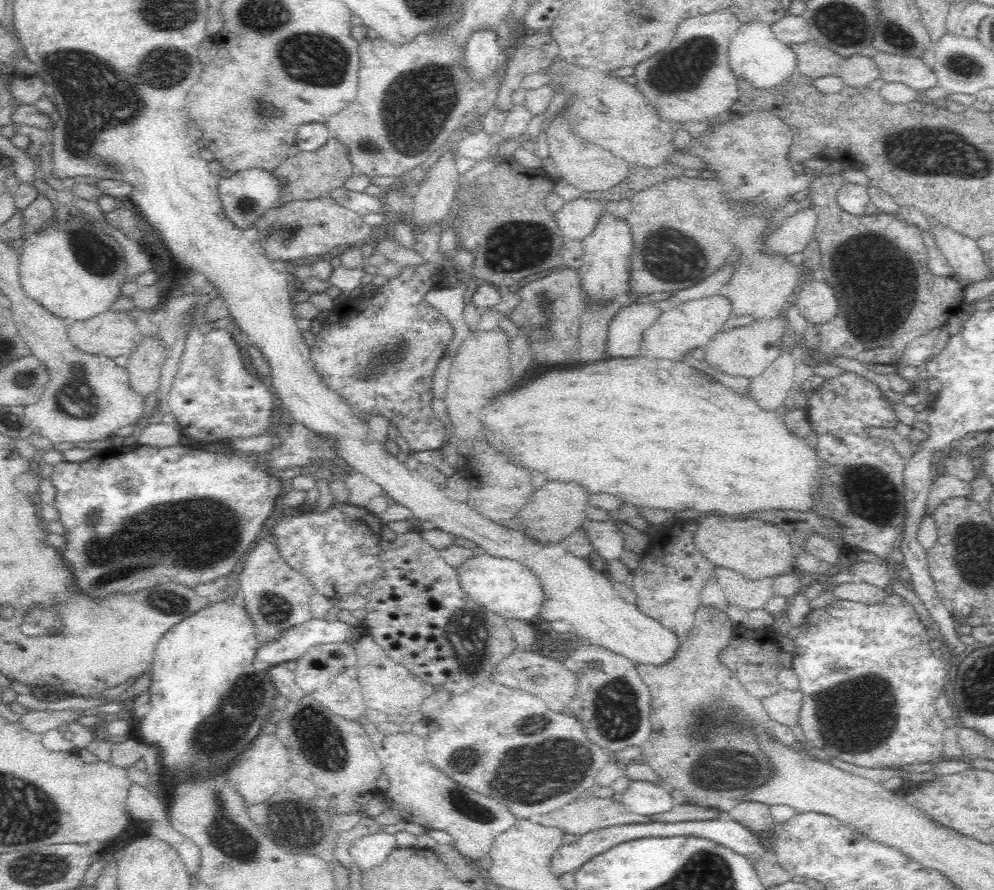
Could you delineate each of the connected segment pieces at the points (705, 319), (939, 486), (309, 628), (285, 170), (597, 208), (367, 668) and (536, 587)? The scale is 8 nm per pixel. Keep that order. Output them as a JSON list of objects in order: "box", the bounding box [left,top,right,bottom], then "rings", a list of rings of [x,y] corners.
[{"box":[639,296,730,360],"rings":[[[722,296],[690,300],[680,306],[663,310],[656,322],[642,332],[639,356],[678,360],[682,358],[682,354],[688,354],[694,348],[704,348],[722,328],[722,324],[730,318],[730,310],[730,302]]]},{"box":[927,471,972,515],"rings":[[[941,471],[941,474],[932,480],[931,490],[927,501],[928,515],[932,515],[934,510],[948,498],[970,497],[972,489],[969,482],[956,478],[951,474]]]},{"box":[253,619,358,671],"rings":[[[324,619],[308,620],[288,628],[279,638],[262,642],[256,650],[253,667],[267,671],[281,661],[296,660],[309,648],[319,644],[351,641],[358,631],[344,622],[326,622]]]},{"box":[272,136,355,207],"rings":[[[330,136],[326,144],[322,148],[318,148],[316,152],[294,151],[293,154],[296,156],[284,160],[272,172],[272,175],[280,183],[280,196],[274,202],[274,207],[281,207],[292,201],[312,200],[328,196],[330,191],[342,187],[345,180],[355,173],[352,163],[348,159],[347,150],[342,144],[336,142],[333,136]]]},{"box":[552,197,608,240],"rings":[[[576,197],[572,200],[566,201],[564,206],[558,212],[552,213],[553,219],[563,232],[563,236],[571,238],[572,240],[584,240],[596,226],[596,220],[606,213],[605,203],[608,200],[592,199],[586,197]]]},{"box":[352,633,434,718],"rings":[[[359,633],[358,637],[353,639],[352,645],[358,655],[358,680],[363,692],[366,710],[384,712],[391,718],[393,715],[405,717],[417,712],[422,701],[434,693],[434,687],[412,675],[406,667],[395,663],[386,653],[382,652],[382,647],[374,643],[369,635]]]},{"box":[457,552,545,624],"rings":[[[477,552],[457,570],[462,590],[481,604],[490,613],[496,613],[502,620],[514,619],[535,624],[545,601],[545,594],[539,578],[526,566],[509,559],[498,559],[483,552]]]}]

